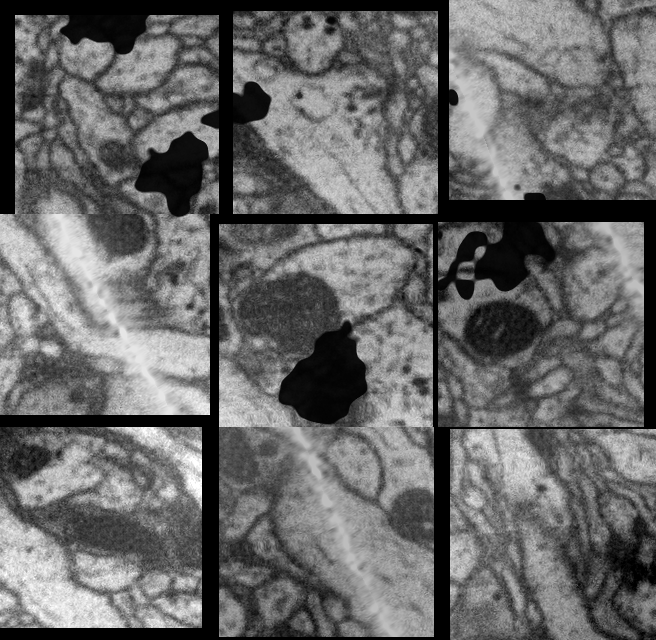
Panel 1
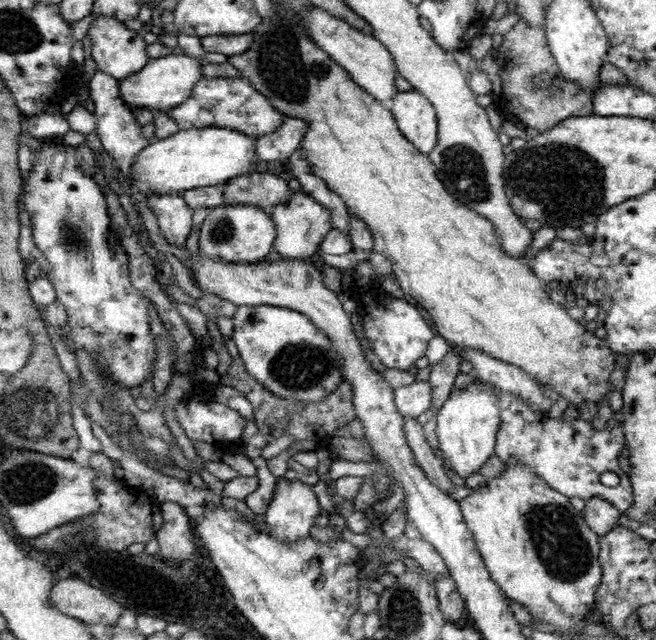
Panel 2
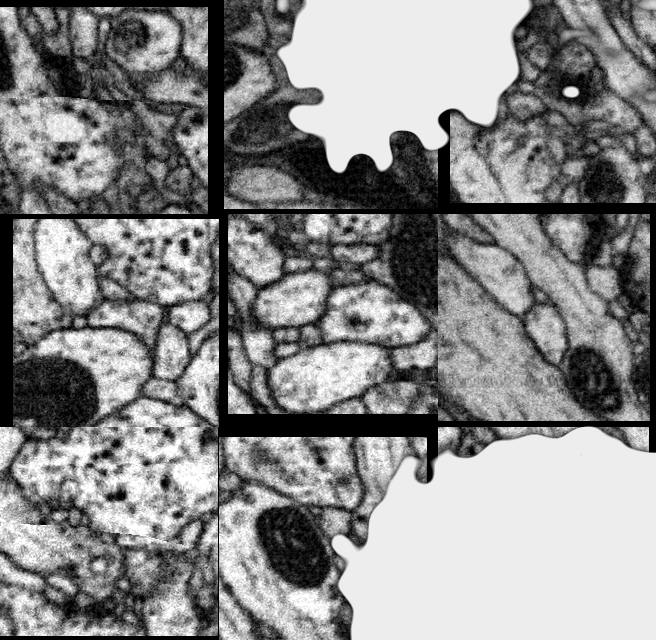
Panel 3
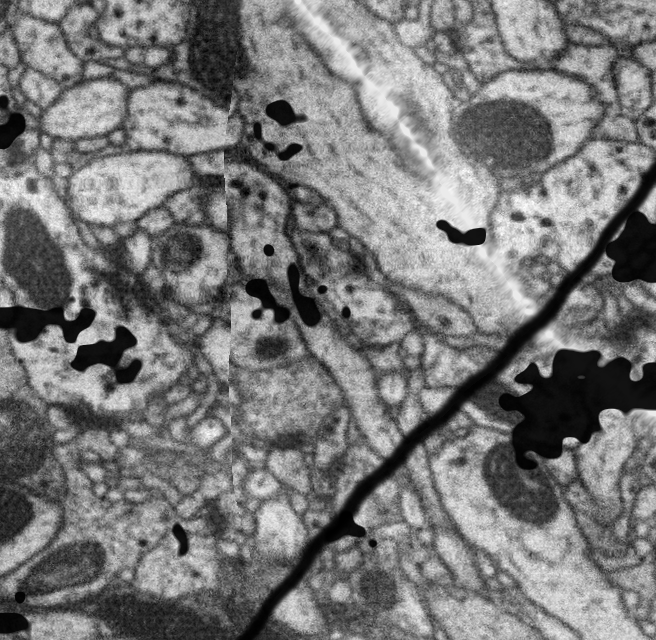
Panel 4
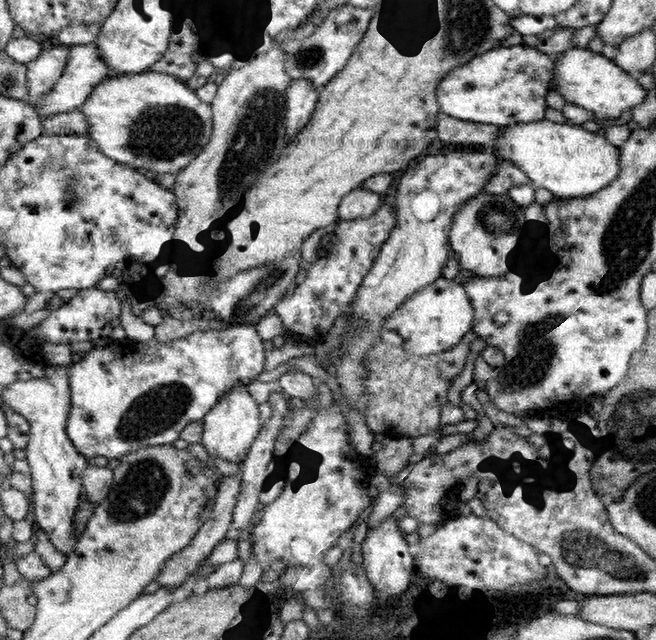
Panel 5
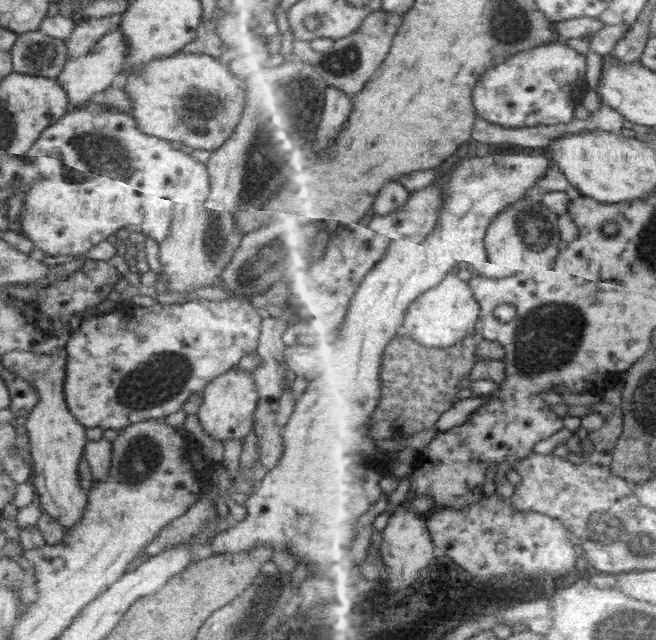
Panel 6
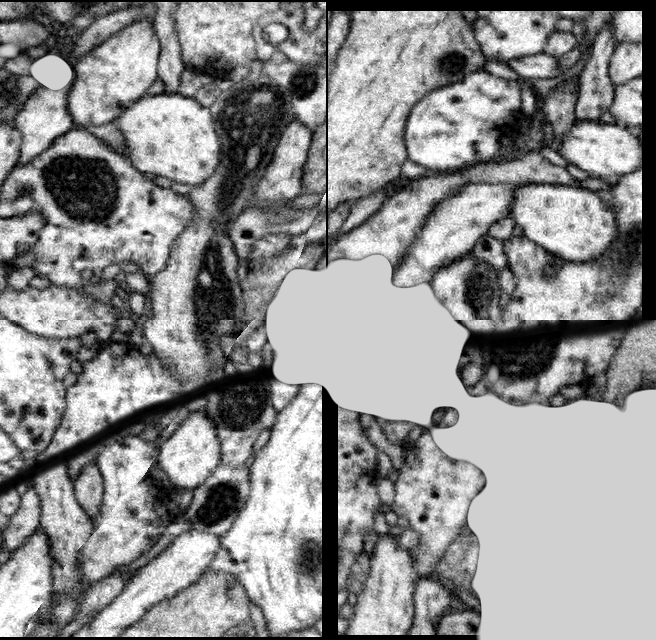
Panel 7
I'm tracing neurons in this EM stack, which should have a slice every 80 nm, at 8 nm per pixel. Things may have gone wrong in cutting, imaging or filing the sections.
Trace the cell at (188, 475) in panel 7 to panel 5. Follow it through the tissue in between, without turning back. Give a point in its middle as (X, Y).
(229, 428)

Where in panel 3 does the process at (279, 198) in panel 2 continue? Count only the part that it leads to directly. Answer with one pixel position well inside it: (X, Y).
(392, 399)

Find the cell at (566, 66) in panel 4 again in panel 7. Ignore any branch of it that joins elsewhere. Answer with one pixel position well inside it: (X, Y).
(44, 116)

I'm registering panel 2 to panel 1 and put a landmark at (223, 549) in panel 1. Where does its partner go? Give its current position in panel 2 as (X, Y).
(263, 164)

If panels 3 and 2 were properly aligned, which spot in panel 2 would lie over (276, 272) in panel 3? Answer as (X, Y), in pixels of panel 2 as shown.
(135, 58)

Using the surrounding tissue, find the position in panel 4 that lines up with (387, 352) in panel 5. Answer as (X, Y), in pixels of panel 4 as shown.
(293, 363)

